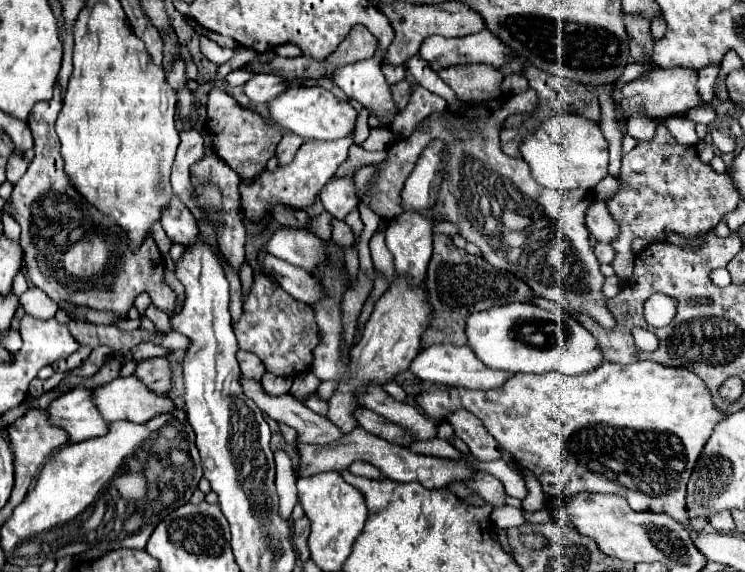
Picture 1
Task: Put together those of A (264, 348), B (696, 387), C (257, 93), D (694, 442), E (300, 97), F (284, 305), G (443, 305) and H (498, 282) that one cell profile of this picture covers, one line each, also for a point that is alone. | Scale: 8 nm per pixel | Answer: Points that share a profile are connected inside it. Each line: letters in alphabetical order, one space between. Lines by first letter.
A F
B D
C
E
G H

